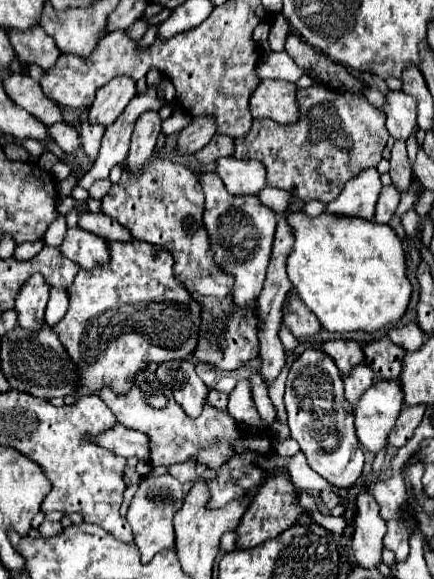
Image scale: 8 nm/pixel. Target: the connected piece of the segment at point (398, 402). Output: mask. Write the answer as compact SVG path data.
M378 381L360 397L356 407L356 435L374 455L388 447L388 433L402 405L404 397L398 381Z

